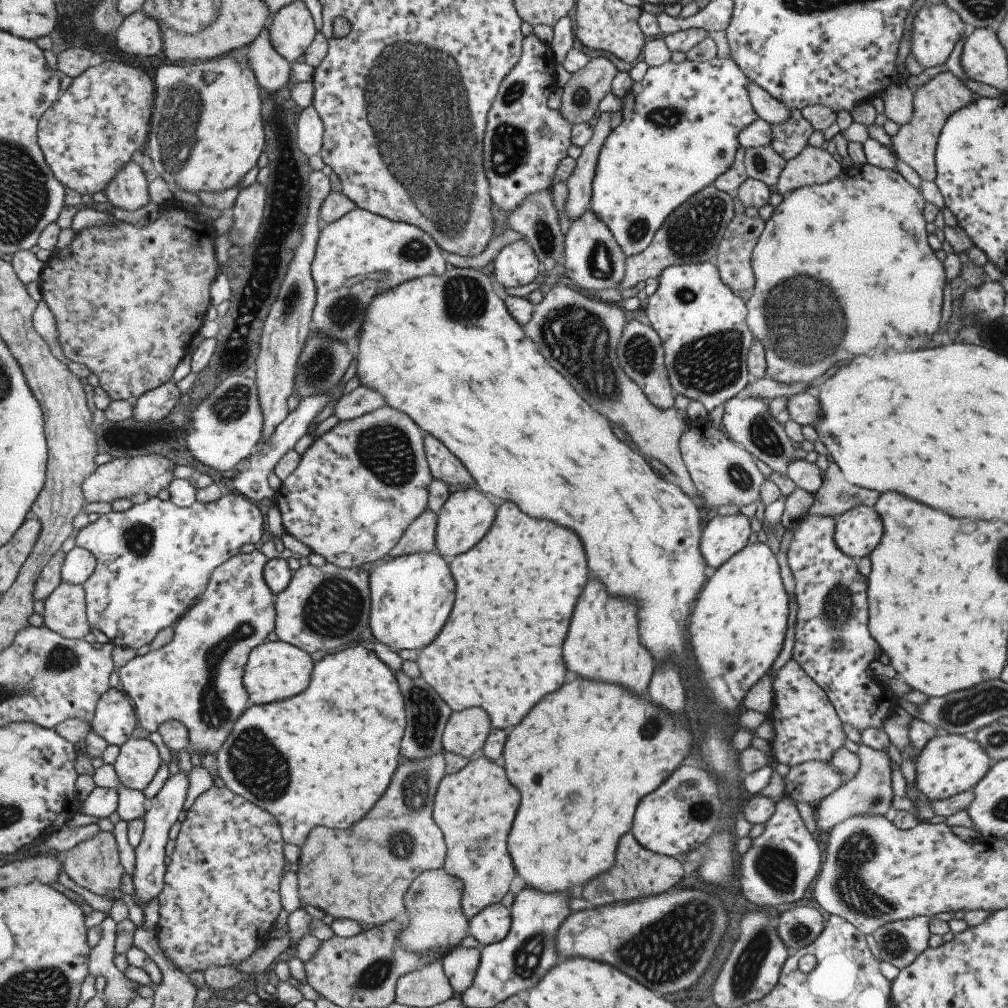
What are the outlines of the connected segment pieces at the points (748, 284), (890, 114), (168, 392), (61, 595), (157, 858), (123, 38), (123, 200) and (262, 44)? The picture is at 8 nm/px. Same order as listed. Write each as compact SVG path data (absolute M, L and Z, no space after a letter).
M744 214L734 216L718 244L716 262L719 278L731 290L751 290L754 276L750 254L757 244L764 222Z
M904 82L899 85L889 85L881 94L884 115L898 125L907 124L912 119L913 90L909 90Z
M171 380L144 392L133 401L132 417L142 423L161 420L169 414L175 402L179 400L180 392Z
M60 582L42 603L42 624L56 635L77 640L89 632L82 585Z
M178 771L174 776L168 777L153 799L146 803L146 809L142 816L142 835L139 844L134 848L134 863L132 873L129 874L133 886L132 899L140 908L152 898L156 898L162 889L166 869L163 860L166 855L164 846L168 841L167 832L183 808L185 792L187 792L187 776Z
M143 11L127 15L114 32L115 44L129 56L149 58L157 54L162 46L162 34L167 30L154 17Z
M132 160L129 161L117 174L110 180L103 190L103 194L107 197L106 204L108 206L121 208L121 210L137 210L141 206L145 206L150 201L148 197L148 182L141 169Z
M269 23L261 29L246 52L248 68L259 86L272 93L287 85L290 63L275 52L268 35Z

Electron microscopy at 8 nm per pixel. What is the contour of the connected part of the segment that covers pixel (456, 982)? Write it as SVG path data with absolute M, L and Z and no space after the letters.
M457 946L441 956L441 966L453 992L463 992L471 983L480 961L481 947Z

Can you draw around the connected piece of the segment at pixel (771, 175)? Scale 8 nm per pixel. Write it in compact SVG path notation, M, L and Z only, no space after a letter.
M770 145L744 149L744 169L749 178L761 181L765 186L775 186L781 169L785 166L779 153Z

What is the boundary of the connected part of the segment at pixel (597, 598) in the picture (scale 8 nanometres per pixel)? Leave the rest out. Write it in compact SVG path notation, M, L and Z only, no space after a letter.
M587 580L581 596L577 598L567 636L563 640L563 662L567 670L581 678L613 682L641 694L647 688L653 662L651 654L637 640L635 604L609 596L599 580Z

